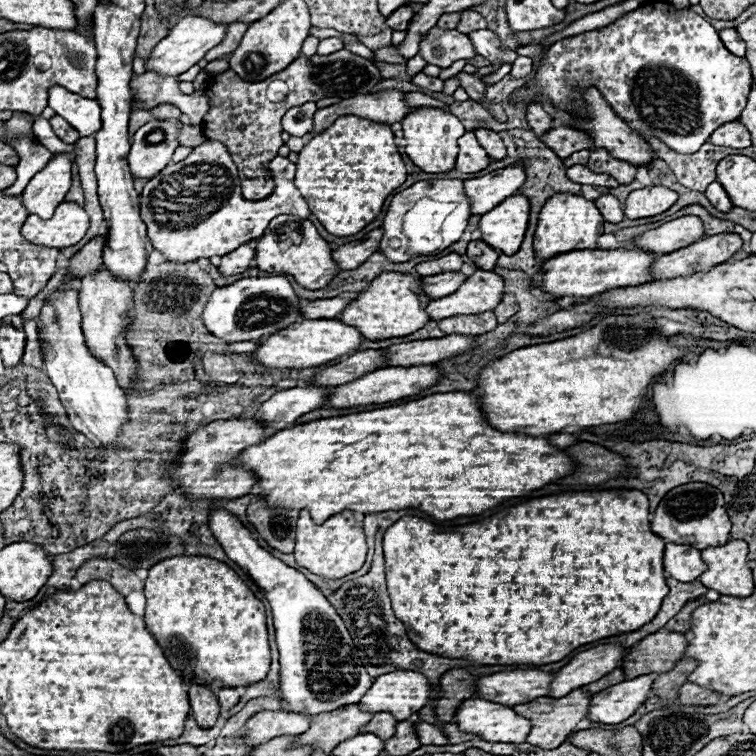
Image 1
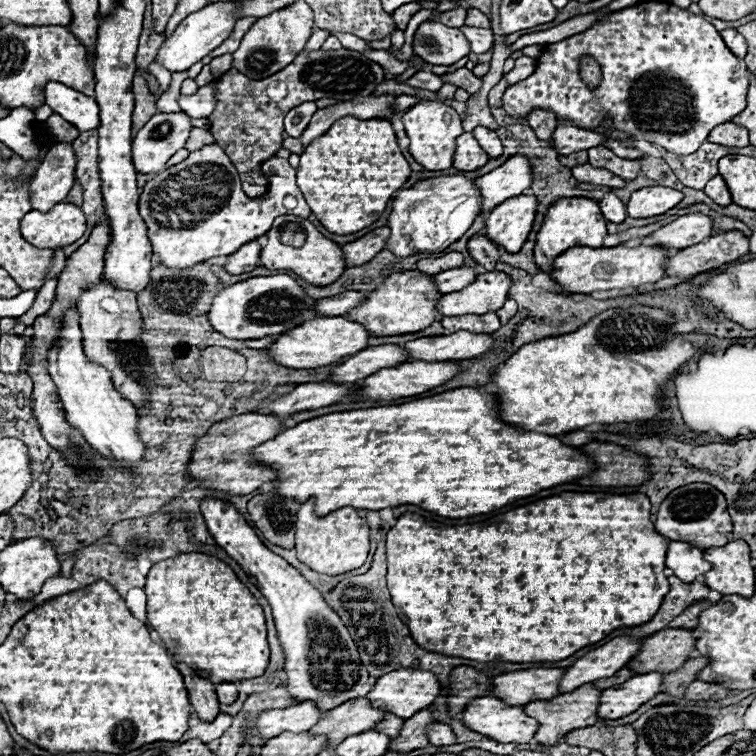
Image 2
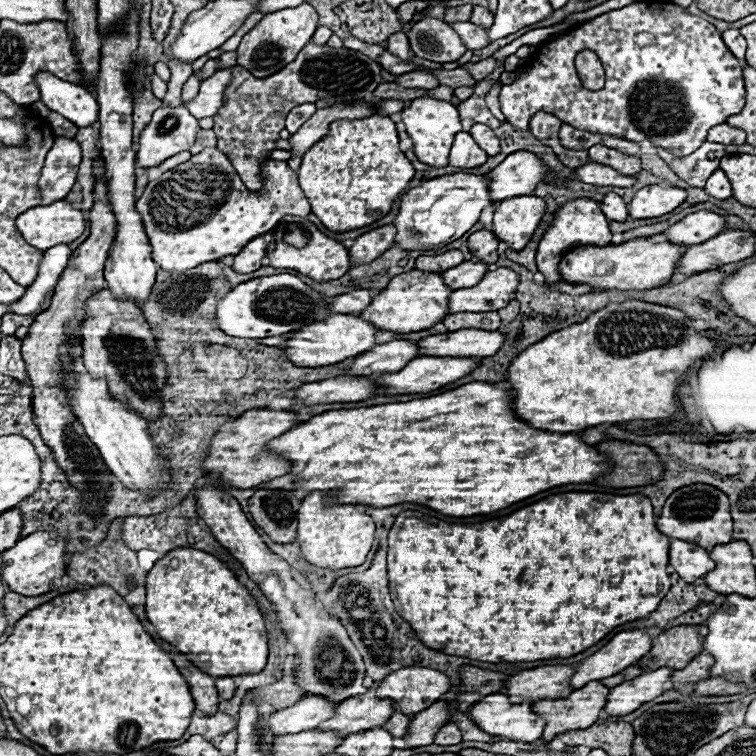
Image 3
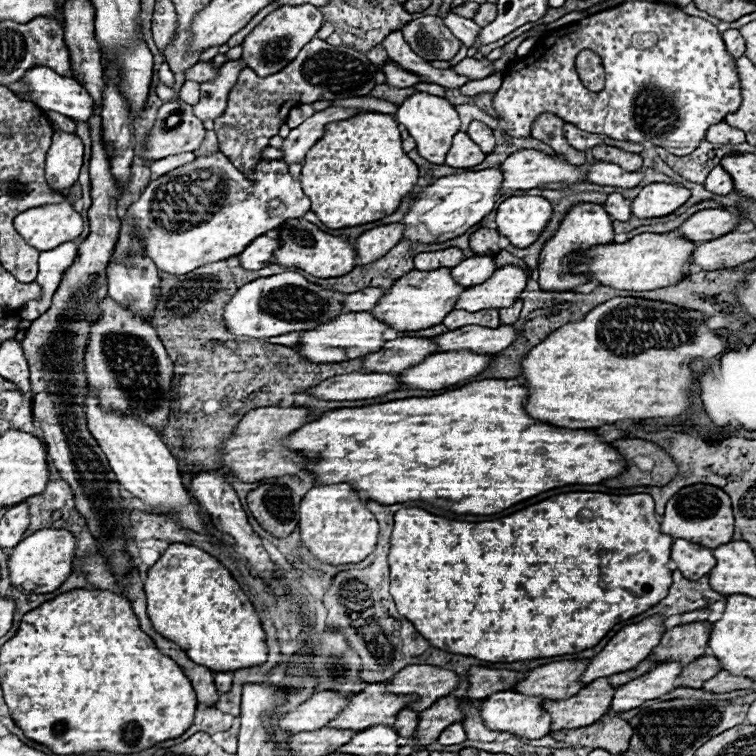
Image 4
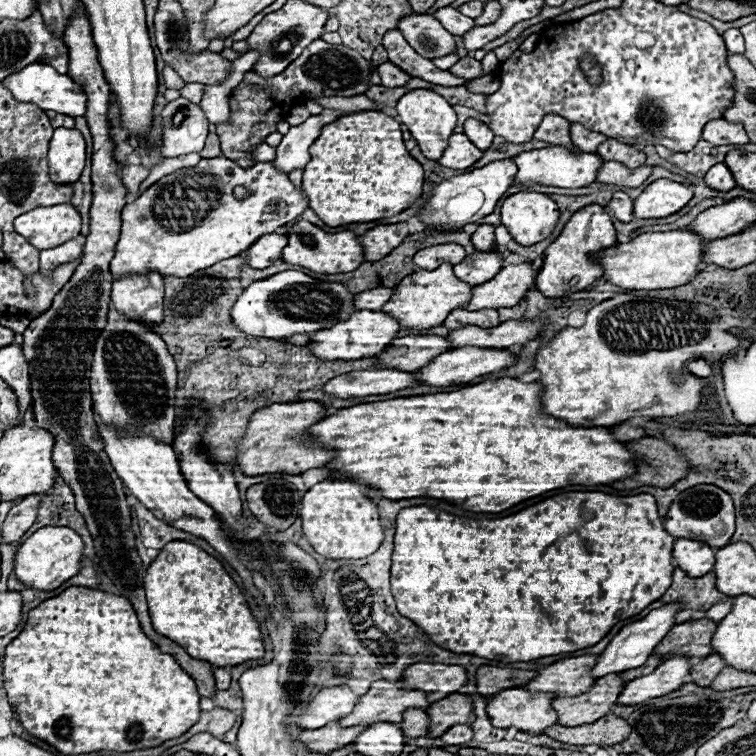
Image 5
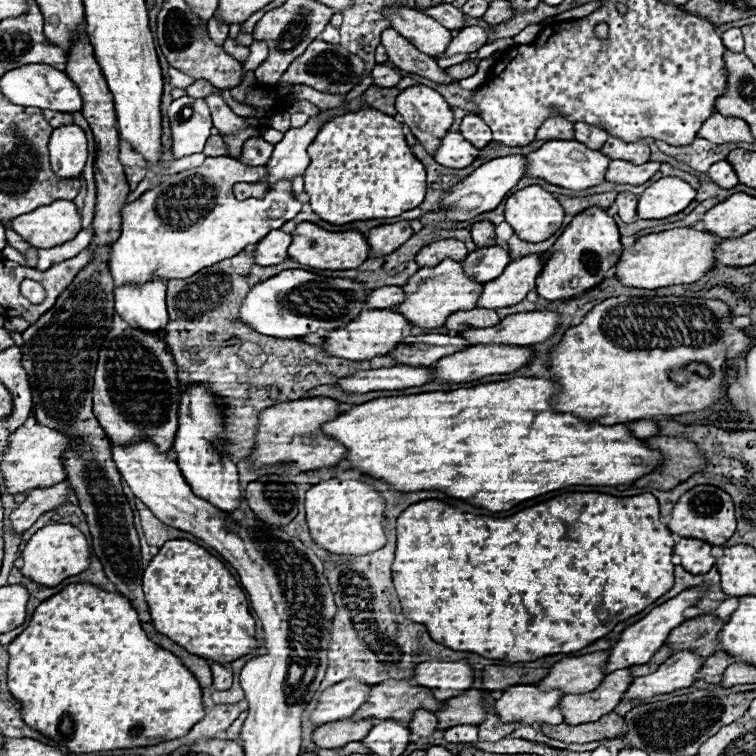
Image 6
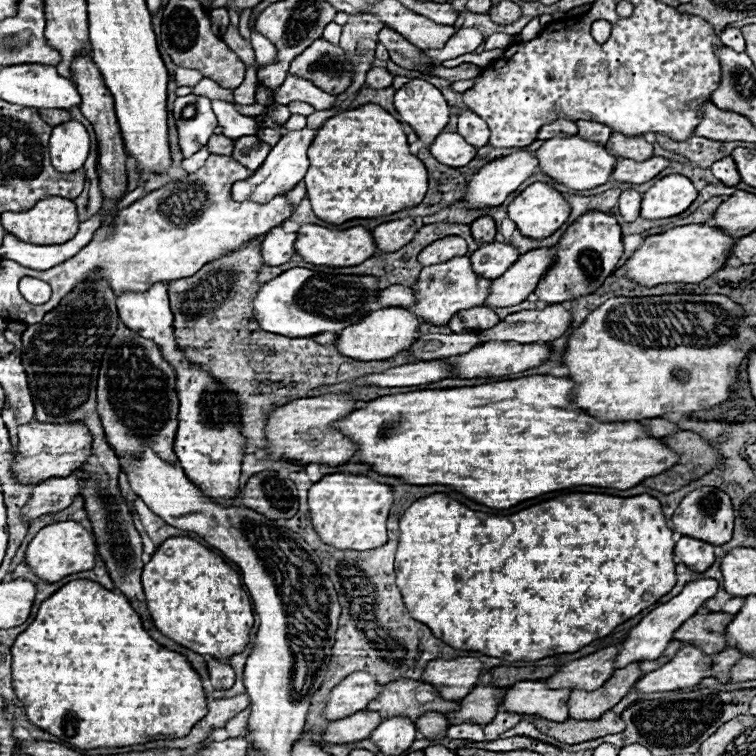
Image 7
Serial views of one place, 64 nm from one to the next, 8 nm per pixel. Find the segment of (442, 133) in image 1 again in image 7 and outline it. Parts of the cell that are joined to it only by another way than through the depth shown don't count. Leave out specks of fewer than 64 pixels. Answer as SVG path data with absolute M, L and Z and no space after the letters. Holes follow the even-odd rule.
M412 78L394 94L394 106L426 146L444 130L450 118L450 106L442 92L420 78Z

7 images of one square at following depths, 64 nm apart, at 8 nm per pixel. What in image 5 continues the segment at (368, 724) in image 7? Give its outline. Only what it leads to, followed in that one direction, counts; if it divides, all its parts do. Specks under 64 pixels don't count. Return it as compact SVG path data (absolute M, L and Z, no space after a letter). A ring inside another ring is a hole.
M338 722L336 724L326 724L324 728L318 730L304 730L300 734L300 740L306 742L308 750L312 752L332 752L338 748L344 748L346 744L352 744L368 726L350 726L344 728Z

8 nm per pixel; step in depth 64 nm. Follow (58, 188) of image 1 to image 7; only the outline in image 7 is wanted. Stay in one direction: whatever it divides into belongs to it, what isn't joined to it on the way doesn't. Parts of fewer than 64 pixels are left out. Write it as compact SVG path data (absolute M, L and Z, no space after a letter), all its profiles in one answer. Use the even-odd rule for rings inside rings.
M68 120L52 130L50 154L52 164L58 172L74 172L76 168L82 168L88 150L90 150L90 134L80 122Z

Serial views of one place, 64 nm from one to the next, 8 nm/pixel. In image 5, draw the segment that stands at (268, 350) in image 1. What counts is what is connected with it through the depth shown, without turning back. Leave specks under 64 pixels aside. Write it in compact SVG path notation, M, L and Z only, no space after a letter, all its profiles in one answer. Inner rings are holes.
M360 310L352 314L352 320L346 320L344 324L336 324L336 328L328 328L328 332L314 332L312 342L308 344L316 356L322 360L360 360L360 358L372 358L384 352L388 344L392 344L394 338L398 338L400 324L398 320L384 312L368 312Z

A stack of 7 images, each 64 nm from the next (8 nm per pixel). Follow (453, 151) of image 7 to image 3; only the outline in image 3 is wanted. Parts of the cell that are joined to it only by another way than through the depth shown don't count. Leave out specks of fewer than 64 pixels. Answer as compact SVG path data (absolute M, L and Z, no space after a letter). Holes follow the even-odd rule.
M458 132L448 156L448 164L454 168L476 168L488 160L488 154L472 140L468 132Z

